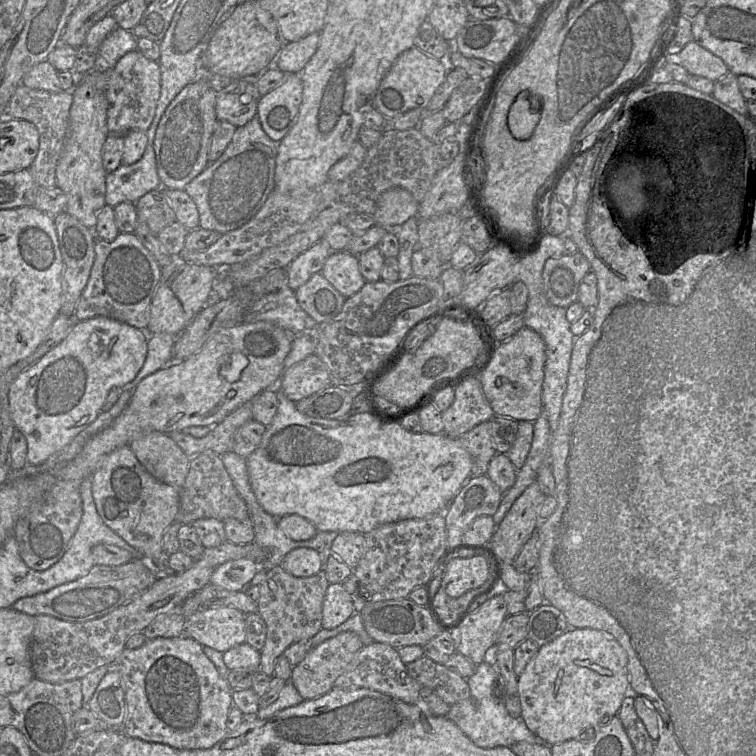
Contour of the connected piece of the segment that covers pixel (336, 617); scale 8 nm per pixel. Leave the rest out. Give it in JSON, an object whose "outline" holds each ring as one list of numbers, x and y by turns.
{"outline":[[330,584,323,602,322,628,336,628,355,613,353,600,344,585]]}

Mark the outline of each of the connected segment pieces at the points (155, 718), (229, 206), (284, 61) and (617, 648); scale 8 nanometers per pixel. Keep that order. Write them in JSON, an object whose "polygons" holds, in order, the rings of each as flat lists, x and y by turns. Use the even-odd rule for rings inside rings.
{"polygons":[[[181,635,175,638,158,637,152,640,146,640,145,643,136,649,124,648,122,653,113,663,112,667,116,669,122,677,122,688,125,693,126,716,122,725,122,733,126,736,141,739,146,742,161,743,180,750,210,749,220,742,229,732,226,726,229,710,233,704,233,690,228,681,224,679,217,671,215,665,205,655,203,646,194,639]],[[258,116,236,131,223,153,204,168,184,188,184,191,194,201,198,214,199,226,202,229,212,230,220,235,235,230,249,222,262,208,268,195,275,187,275,169,279,150,279,142,273,141,263,130]],[[313,32,297,41,285,42,273,65,284,73,301,74,315,54,320,42,320,32]],[[568,628,563,634,551,642,539,647,538,652,525,666,517,680,517,695,521,704,521,717,524,719,528,729,548,744,554,745,570,739,577,738,587,728,598,728,607,723,613,716,617,716,623,699,628,695,628,657,622,646,606,632,590,628]]]}

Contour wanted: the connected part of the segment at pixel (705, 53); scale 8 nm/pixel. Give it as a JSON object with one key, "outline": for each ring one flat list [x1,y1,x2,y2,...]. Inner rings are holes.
{"outline":[[695,41,689,42,677,55,677,61,690,75,697,75,717,81,725,76,729,69,722,59,700,46]]}

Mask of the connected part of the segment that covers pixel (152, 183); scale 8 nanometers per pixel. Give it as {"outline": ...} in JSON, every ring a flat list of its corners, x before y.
{"outline":[[156,115,146,131,147,145,141,159,131,165,121,164,115,171,106,174,105,205,135,204,147,192,162,187,154,152,154,136,160,121,155,119]]}

